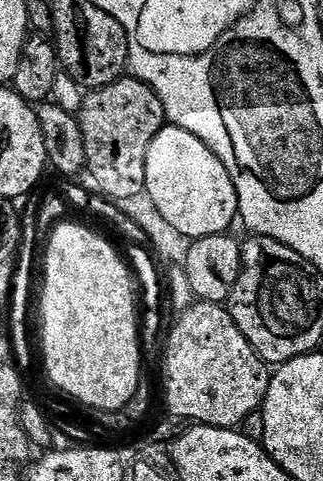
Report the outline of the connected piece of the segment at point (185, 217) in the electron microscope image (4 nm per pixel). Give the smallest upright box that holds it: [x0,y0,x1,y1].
[158,126,239,242]

